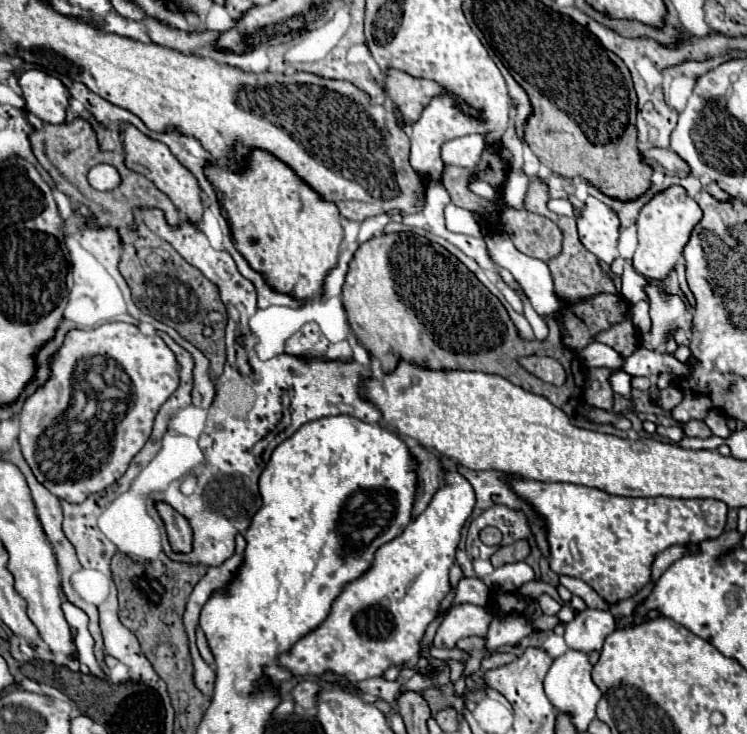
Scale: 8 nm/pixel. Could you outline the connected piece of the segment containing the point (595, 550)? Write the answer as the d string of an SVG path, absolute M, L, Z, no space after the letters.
M512 481L514 491L524 497L528 503L534 505L534 509L546 519L546 527L548 527L548 543L550 543L550 567L558 573L558 575L570 575L570 577L578 577L582 581L586 581L606 603L614 605L618 601L624 601L628 597L632 597L634 593L638 593L644 583L650 581L650 567L654 557L672 547L672 545L684 545L684 543L700 543L704 539L714 539L718 535L722 535L724 525L726 525L726 513L728 507L722 501L716 499L670 499L670 497L654 497L654 499L646 499L646 497L616 497L616 495L608 495L600 489L590 489L590 487L582 487L582 485L572 485L572 483L540 483L540 481Z

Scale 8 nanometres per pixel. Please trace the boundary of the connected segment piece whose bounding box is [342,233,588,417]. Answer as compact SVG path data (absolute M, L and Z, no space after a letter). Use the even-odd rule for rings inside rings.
M394 233L366 241L350 263L342 303L354 335L370 357L380 361L382 373L394 371L400 361L432 371L482 371L502 375L510 383L546 397L568 417L582 405L588 371L578 353L560 341L554 319L546 319L550 327L546 341L522 341L498 299L454 255L426 237ZM528 355L546 355L560 361L566 369L566 383L556 387L528 373L518 363L520 357Z

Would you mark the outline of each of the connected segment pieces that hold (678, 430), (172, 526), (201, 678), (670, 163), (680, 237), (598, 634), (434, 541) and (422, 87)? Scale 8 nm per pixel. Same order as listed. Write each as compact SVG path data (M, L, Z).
M676 424L670 427L661 427L659 429L659 432L661 433L661 435L675 442L678 442L680 441L680 439L686 437L686 435L684 435L682 425L680 424Z
M158 503L156 509L166 525L166 533L168 533L168 539L170 539L174 551L188 553L192 549L192 529L190 529L188 521L166 503Z
M196 637L190 639L190 653L192 653L192 659L194 659L194 685L202 691L202 695L208 697L212 693L216 673L210 671L208 663L200 657L200 653L196 649Z
M652 147L652 149L644 149L640 151L642 161L652 167L654 171L660 171L664 175L678 175L678 177L686 177L690 167L670 149L660 149L660 147Z
M678 185L654 195L654 199L642 207L638 215L638 247L632 257L632 267L636 273L644 275L654 283L662 283L668 273L676 267L682 257L682 249L690 239L694 225L702 219L700 205L686 195L686 191Z
M586 609L578 613L570 623L566 623L564 639L570 649L592 653L602 649L606 635L610 635L614 629L616 625L610 611Z
M448 469L448 473L444 475L444 483L440 485L438 493L434 495L426 511L418 515L414 523L408 523L396 539L392 539L390 543L382 545L376 551L376 559L372 567L360 579L344 587L340 597L334 601L332 611L326 617L326 621L316 631L302 637L288 653L280 655L278 663L290 669L298 677L334 671L352 683L382 675L386 669L398 663L406 663L408 667L414 667L420 657L420 641L426 633L426 627L436 617L440 601L450 591L448 569L454 563L454 553L460 541L460 531L466 519L470 517L474 503L476 503L474 489L470 487L470 483L456 469Z
M386 69L382 71L388 99L398 107L400 111L400 125L414 125L422 113L422 109L434 99L434 97L446 97L450 95L442 85L430 81L430 79L416 79L404 71L398 69Z

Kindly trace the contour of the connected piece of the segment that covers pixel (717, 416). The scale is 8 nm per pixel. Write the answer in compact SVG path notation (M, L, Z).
M710 411L708 417L706 417L706 425L710 427L710 431L716 435L716 437L722 437L722 439L728 439L730 437L730 429L726 427L726 417L718 411Z

